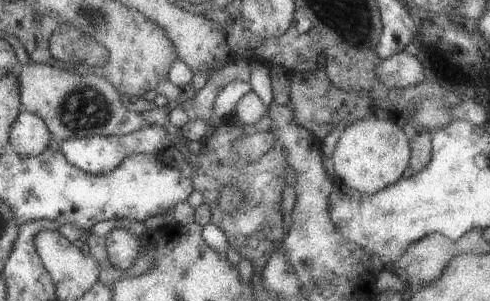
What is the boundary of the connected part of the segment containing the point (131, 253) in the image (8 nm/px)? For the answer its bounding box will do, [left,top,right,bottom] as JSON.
[106,228,140,270]

